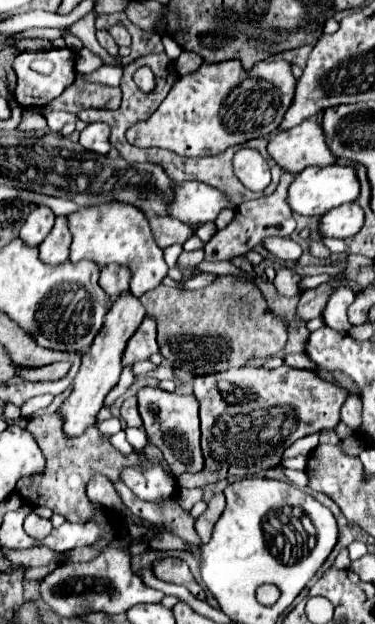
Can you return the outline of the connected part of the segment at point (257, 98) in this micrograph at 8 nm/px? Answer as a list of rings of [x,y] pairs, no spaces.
[[[221,61],[221,63],[203,63],[197,71],[189,75],[181,75],[169,95],[163,99],[159,109],[149,117],[149,121],[139,121],[129,129],[127,137],[129,143],[139,145],[139,147],[163,147],[171,149],[179,155],[185,157],[207,157],[207,155],[217,155],[225,151],[231,145],[245,143],[249,139],[257,137],[267,137],[275,133],[291,107],[293,93],[295,93],[297,79],[291,73],[291,63],[289,61],[261,61],[257,63],[251,71],[243,69],[241,61]]]

